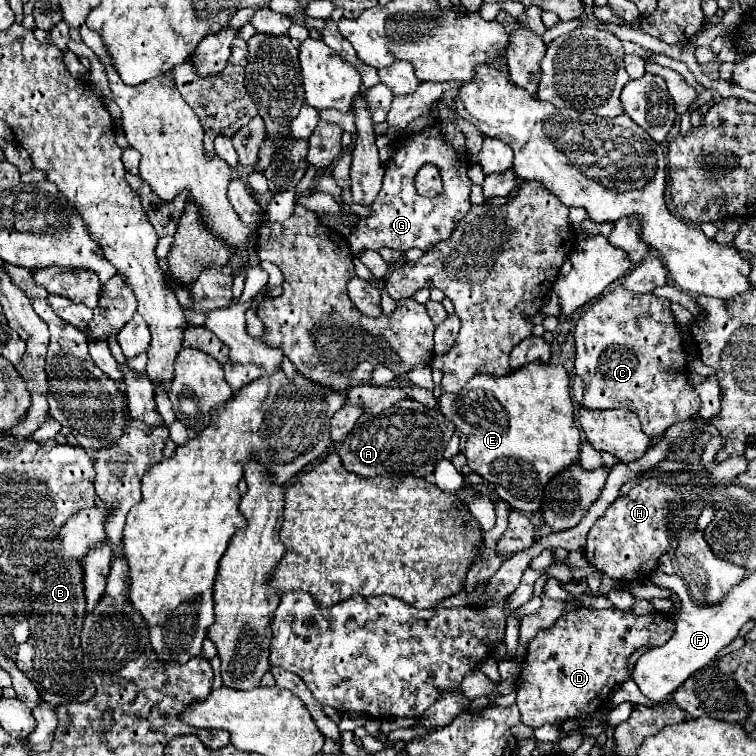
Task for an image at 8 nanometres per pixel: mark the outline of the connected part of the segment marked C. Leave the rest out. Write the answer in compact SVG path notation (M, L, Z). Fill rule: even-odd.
M620 282L612 284L606 292L608 294L590 304L576 320L576 374L584 382L582 406L590 410L630 408L640 416L642 432L650 438L658 438L672 424L688 420L700 408L698 394L686 380L686 354L670 314L670 302L658 300L654 294L634 298L632 292L628 292Z

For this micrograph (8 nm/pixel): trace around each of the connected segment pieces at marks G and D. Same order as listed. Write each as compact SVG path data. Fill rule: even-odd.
M436 122L422 132L412 134L410 138L400 138L396 142L396 150L392 158L386 162L384 172L384 184L370 206L374 214L370 218L364 218L358 222L358 226L352 230L348 242L354 254L360 254L362 250L380 250L380 248L392 248L392 250L432 250L438 242L444 242L452 236L458 220L470 210L470 186L472 180L468 178L468 158L466 158L466 138L464 134L450 122ZM424 164L434 164L440 170L442 176L442 194L436 198L422 198L418 196L414 188L414 176L418 168Z
M576 608L562 614L550 628L538 630L538 634L528 644L528 656L524 658L524 666L518 682L516 706L520 710L520 722L538 728L542 724L558 724L566 718L576 718L580 714L596 712L604 702L610 700L612 690L624 684L630 678L628 658L640 648L662 646L674 632L674 618L660 612L652 612L648 616L636 616L632 612L620 612L618 608L608 610L588 610Z

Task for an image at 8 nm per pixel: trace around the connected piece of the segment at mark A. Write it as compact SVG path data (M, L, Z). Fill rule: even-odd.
M406 398L378 416L362 414L346 440L334 444L334 450L342 458L344 468L358 474L360 478L424 478L430 476L434 472L434 466L444 458L446 444L454 432L456 426L452 420L442 416L438 410L430 410L420 402Z

